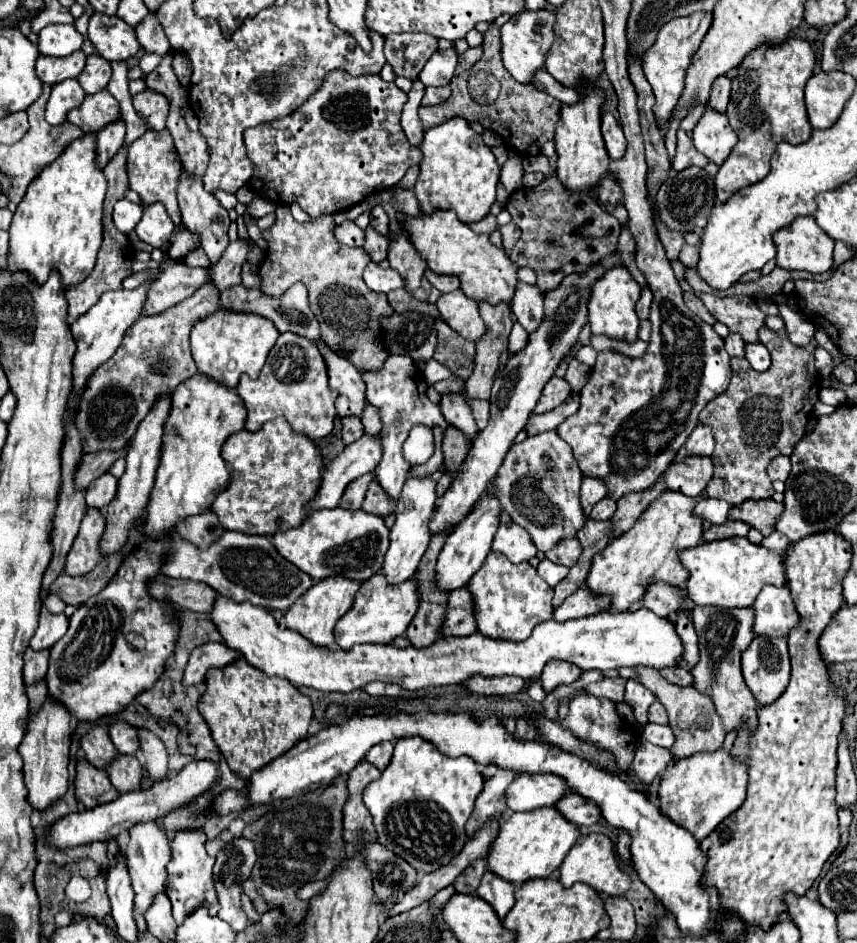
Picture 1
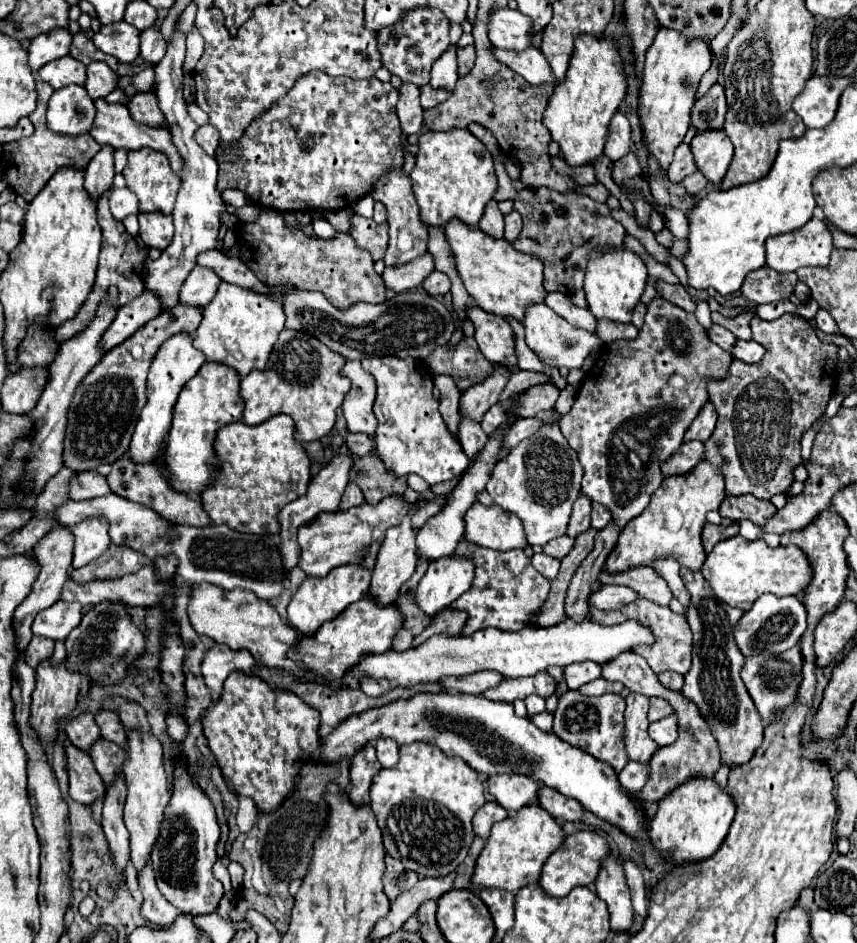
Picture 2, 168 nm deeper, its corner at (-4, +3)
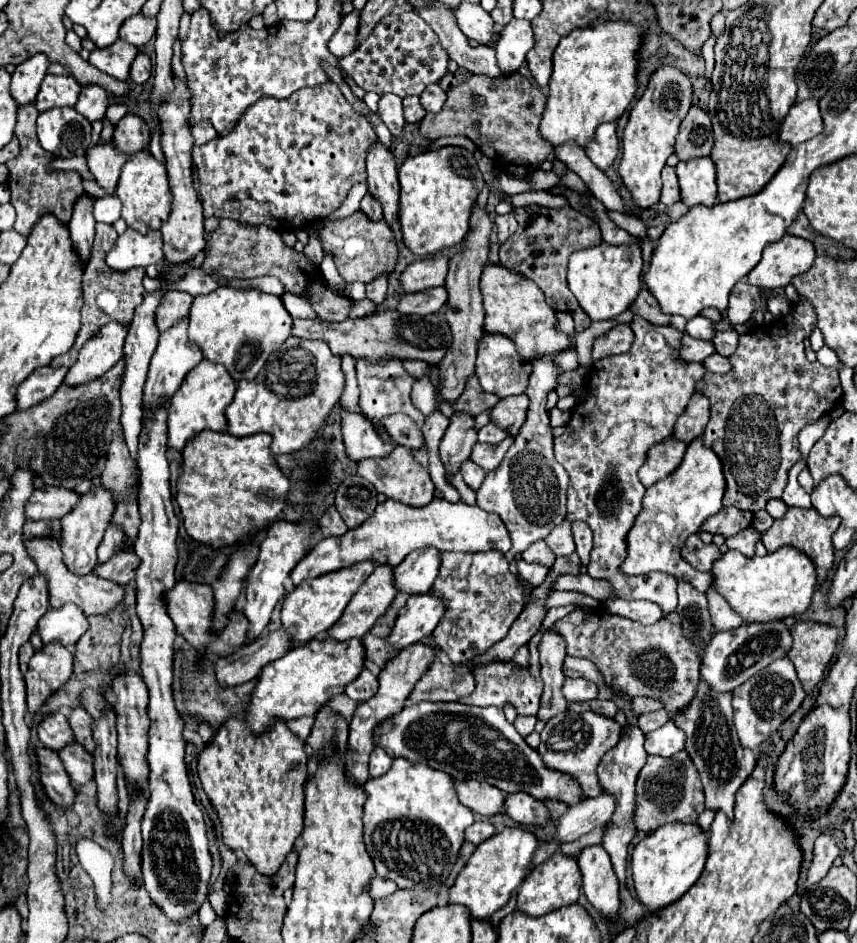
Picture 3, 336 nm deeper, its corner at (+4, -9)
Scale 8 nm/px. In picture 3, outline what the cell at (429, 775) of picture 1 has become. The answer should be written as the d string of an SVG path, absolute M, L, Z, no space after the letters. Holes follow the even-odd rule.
M380 747L370 755L370 777L372 779L364 783L364 791L368 795L364 805L364 843L374 861L376 875L392 879L400 889L442 885L458 859L458 851L464 843L464 829L474 823L472 811L456 799L454 779L444 771L436 771L420 763L408 763L404 757L394 759L392 763L392 757L388 757Z

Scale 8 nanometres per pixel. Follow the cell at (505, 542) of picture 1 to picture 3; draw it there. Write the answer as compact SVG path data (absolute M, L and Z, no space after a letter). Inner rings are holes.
M386 499L378 503L376 511L356 529L348 529L340 537L326 537L314 549L310 549L302 561L292 569L290 577L294 585L306 579L320 577L362 561L390 563L396 567L408 553L420 547L436 547L440 551L466 551L484 553L490 549L506 553L510 549L510 535L502 519L494 513L486 513L480 507L470 507L466 503L448 503L446 499L434 499L426 507L406 507Z

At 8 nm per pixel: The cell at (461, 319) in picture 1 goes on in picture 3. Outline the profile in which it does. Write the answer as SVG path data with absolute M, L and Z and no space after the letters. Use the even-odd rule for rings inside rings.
M484 333L478 343L478 359L476 359L476 375L480 379L480 385L484 391L498 395L500 399L510 395L522 395L528 387L530 377L530 363L526 359L520 359L520 353L516 351L514 343L504 335L488 335Z

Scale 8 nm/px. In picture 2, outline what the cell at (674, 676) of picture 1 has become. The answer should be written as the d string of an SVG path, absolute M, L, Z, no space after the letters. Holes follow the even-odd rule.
M664 671L664 673L658 675L658 681L670 691L680 691L682 683L684 683L684 677L680 677L680 675L672 673L672 671Z

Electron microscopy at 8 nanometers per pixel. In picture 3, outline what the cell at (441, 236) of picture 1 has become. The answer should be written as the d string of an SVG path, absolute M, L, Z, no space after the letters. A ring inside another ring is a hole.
M484 265L480 291L486 309L484 331L502 333L508 339L512 339L524 359L530 361L538 355L556 355L558 351L572 345L572 339L568 335L562 335L554 329L554 309L548 307L540 287L536 287L536 283L532 283L524 275L512 273L502 265Z

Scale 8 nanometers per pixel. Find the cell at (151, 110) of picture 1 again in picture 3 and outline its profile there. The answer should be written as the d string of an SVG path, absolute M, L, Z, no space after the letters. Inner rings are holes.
M126 115L118 121L112 141L120 151L124 151L128 155L148 149L148 143L150 143L148 123L138 115Z

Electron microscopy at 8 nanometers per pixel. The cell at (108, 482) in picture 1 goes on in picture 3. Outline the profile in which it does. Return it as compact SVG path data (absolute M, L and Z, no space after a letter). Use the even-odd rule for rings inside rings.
M46 485L42 489L36 489L32 493L32 499L26 505L26 517L28 519L62 519L76 507L80 501L80 493L64 489L64 487L52 487Z

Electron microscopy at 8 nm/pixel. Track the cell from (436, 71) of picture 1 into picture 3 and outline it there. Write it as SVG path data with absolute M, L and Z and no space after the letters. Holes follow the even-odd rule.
M438 83L428 85L428 87L424 89L424 93L420 95L422 107L424 107L426 111L430 111L430 113L438 113L438 111L442 109L444 101L446 101L446 93L442 91L442 87L440 87Z

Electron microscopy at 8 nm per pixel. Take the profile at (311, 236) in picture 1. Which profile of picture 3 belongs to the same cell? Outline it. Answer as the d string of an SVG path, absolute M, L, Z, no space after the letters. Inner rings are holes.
M220 219L218 229L214 233L206 233L206 247L208 253L202 263L202 269L206 273L216 269L226 279L252 279L252 277L272 275L282 281L286 291L306 297L318 317L328 321L344 321L350 317L354 301L346 295L336 295L328 287L328 283L314 283L314 281L324 281L324 277L320 275L312 259L284 245L280 233L272 231L270 227L244 227L244 223L232 223L232 219Z

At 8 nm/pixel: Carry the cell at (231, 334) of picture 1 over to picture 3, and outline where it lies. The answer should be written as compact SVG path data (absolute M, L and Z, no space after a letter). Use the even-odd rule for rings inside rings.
M218 287L208 295L198 295L190 307L190 343L212 363L222 363L234 381L252 381L266 359L290 337L292 317L280 297L258 289L236 291Z

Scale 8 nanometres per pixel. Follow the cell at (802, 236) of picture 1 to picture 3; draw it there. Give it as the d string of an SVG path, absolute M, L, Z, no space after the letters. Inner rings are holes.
M784 235L784 239L764 249L760 263L748 273L748 283L766 289L786 287L792 277L808 271L814 259L816 251L812 243L794 235Z

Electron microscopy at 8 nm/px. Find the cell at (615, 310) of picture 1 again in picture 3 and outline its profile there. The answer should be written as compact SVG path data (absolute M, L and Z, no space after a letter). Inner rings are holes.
M602 243L602 245L592 247L592 249L576 251L570 257L570 263L568 263L568 285L570 285L570 291L574 293L574 297L578 299L580 307L586 311L586 315L592 321L612 321L614 317L624 313L628 309L628 305L632 305L632 299L636 299L636 295L642 289L642 255L640 255L640 247L636 247L632 243L620 245L620 247Z

